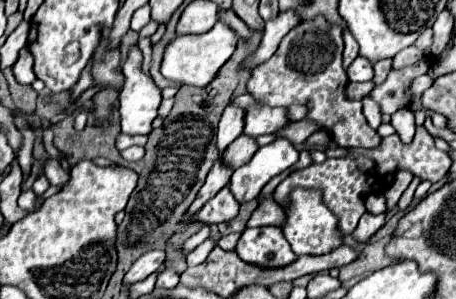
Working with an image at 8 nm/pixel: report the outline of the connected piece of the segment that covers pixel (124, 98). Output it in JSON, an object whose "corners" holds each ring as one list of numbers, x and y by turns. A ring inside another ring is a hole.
{"corners":[[137,44,129,48,127,62,123,64,125,84,121,90,121,132,123,134,149,134,151,122,157,116,161,104,161,90,155,86,153,78,141,70,143,54]]}

